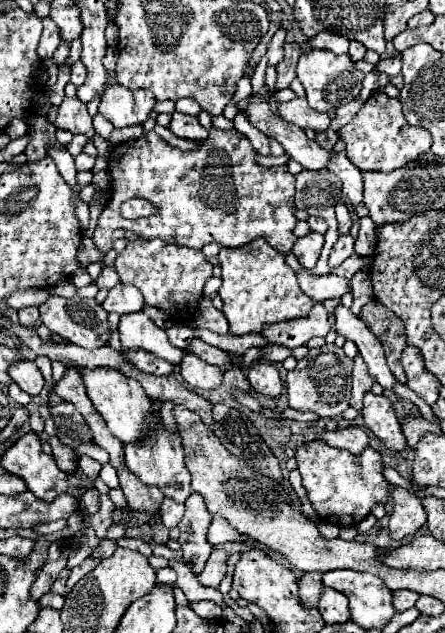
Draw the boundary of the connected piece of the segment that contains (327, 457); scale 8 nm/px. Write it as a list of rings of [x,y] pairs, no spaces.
[[[310,441],[296,449],[296,461],[312,507],[318,511],[320,519],[338,527],[358,525],[370,515],[370,509],[376,503],[386,503],[390,497],[390,483],[384,477],[382,455],[372,447],[366,447],[360,455],[352,455],[350,451]]]

